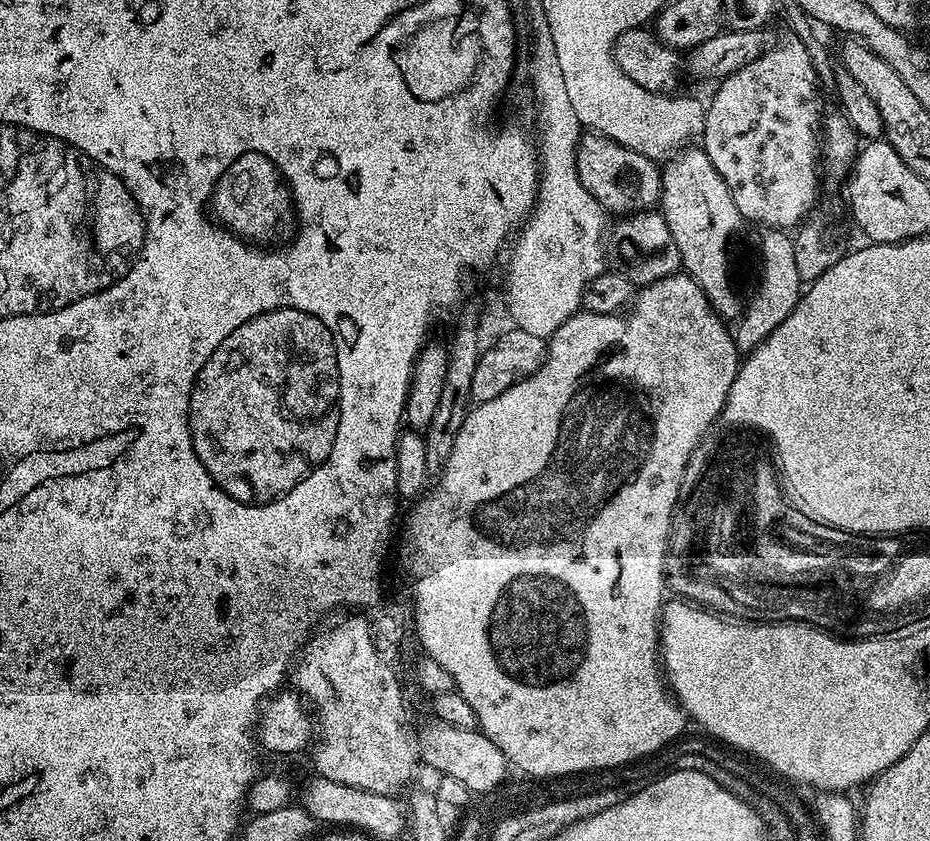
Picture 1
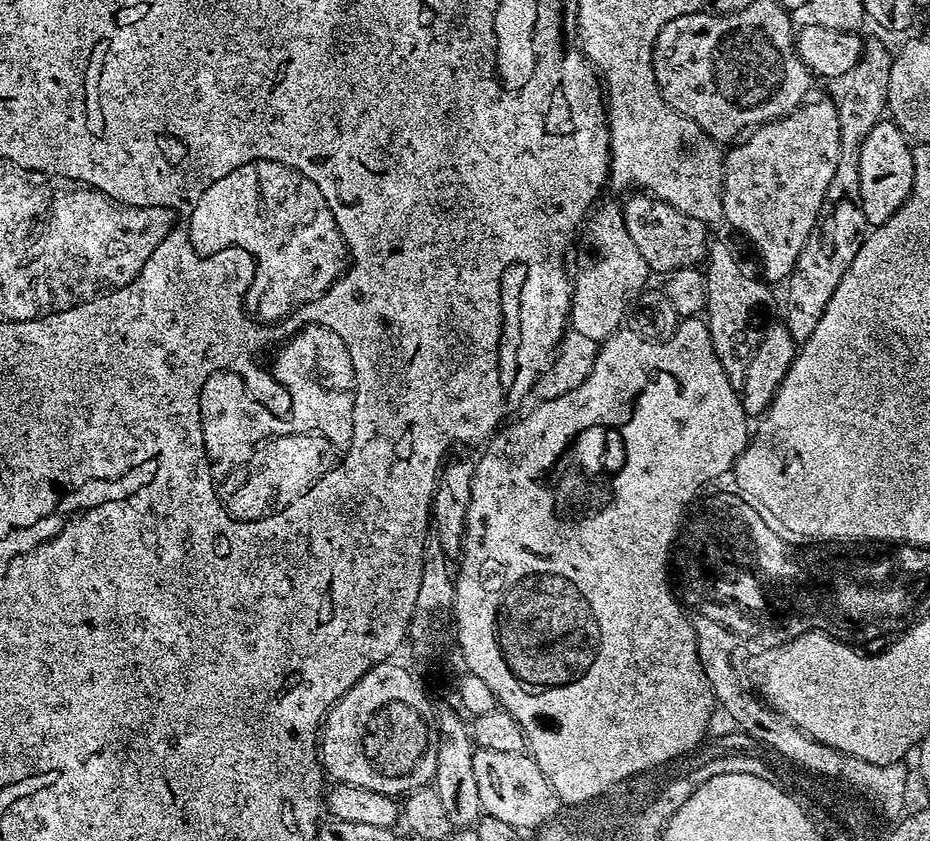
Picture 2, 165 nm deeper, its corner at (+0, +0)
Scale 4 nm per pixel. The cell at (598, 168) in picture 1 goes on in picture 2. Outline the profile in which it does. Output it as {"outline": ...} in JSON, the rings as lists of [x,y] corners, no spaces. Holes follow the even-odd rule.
{"outline":[[[632,194],[622,204],[626,234],[630,234],[634,246],[638,246],[638,254],[646,258],[649,269],[653,273],[667,274],[680,268],[695,268],[707,257],[710,237],[709,225],[698,218],[690,218],[674,206],[662,202],[656,196]]]}

